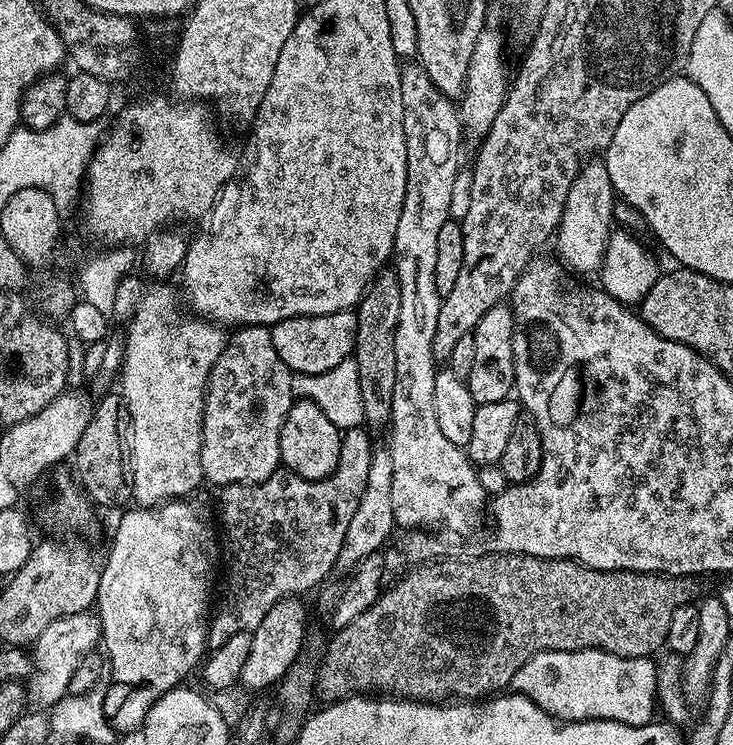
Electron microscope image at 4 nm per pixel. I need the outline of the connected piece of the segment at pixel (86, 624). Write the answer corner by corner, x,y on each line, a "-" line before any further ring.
91,611
60,616
54,622
50,622
50,626
46,626
46,630
42,630
42,634
30,648
32,666
35,672
26,681
29,705
40,710
50,710
60,699
69,695
68,687
70,686
70,678
74,678
74,670
78,670
78,666
88,655
97,651
101,640
101,620
99,615
93,614

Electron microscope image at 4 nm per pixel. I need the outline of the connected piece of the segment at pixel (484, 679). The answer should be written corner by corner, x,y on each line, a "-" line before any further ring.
491,554
492,556
476,556
473,560
448,560
437,558
431,562
421,563
409,576
391,585
380,593
380,597
366,610
366,614
358,614
354,622
335,633
336,637
327,641
324,650
324,663
320,665
320,673
316,679
316,692
324,702
345,700
348,696
361,694
379,694
384,698
402,700
419,700
421,704
444,704
445,702
479,702
493,694
500,694
511,685
514,674
534,654
543,652
573,652
597,648
610,654
618,654
626,658
646,656
655,657
659,648
663,649
668,642
670,618
674,618
674,610
683,604
693,603
696,588
686,576
662,576
655,572
611,572
610,570
594,570
576,560
547,560
533,556
514,556
511,554

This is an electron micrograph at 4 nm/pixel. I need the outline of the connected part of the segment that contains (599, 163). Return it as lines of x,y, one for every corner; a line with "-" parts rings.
589,159
574,178
574,186
570,186
560,227
554,237
554,245
556,244
557,250
560,251
559,259
571,271
573,268
574,271
588,276
591,272
592,275
599,273
604,267
608,237
614,231
617,203
618,197
610,182
610,174
606,170
603,159

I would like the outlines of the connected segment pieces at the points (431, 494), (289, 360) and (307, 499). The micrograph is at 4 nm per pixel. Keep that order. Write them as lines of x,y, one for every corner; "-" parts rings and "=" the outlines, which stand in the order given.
408,62
400,69
400,89
402,90
402,118
404,119
404,129
406,130
406,162
408,163
408,173
406,174
406,198
402,202
402,218
398,218
398,234
394,234
394,246
392,247
391,263
394,265
394,271
398,278
398,286
402,290
402,306
398,309
398,330
394,330
394,402
392,403
392,423
390,433
392,432
392,444
390,451
392,461
394,462
394,491
391,497
394,498
394,518
397,525
407,530
440,530
445,524
448,528
453,528
456,532
464,532
467,528
476,528
480,524
480,519
485,519
486,505
489,503
490,496
485,492
482,482
479,481
477,465
468,459
468,453
463,448
454,446
442,434
442,429
438,427
438,417
434,415
434,378
438,371
438,358
434,354
434,330
438,330
438,312
440,310
440,301
442,299
440,292
436,289
434,282
434,269
438,259
438,233
442,226
453,215
452,199
456,196
456,175
460,172
460,136
462,137
462,125
460,123
460,113
453,97
442,94
434,82
430,82
430,74
420,67
419,63
=
352,310
286,318
270,329
275,350
293,374
322,374
334,370
334,366
353,355
356,346
356,313
=
363,427
350,428
343,433
342,450
340,451
340,465
327,476
324,480
307,480
298,474
287,470
279,470
272,476
266,478
260,484
231,484
225,487
219,494
220,496
220,512
218,508
218,524
222,529
222,544
226,549
228,556
228,581
224,584
224,597
219,597
218,607
211,613
210,623
208,625
208,643
209,649
223,646
224,643
230,642
230,638
234,638
234,634
242,634
243,632
253,633
262,622
262,618
266,618
266,614
270,614
270,608
285,600
287,596
299,597
300,592
308,592
311,588
316,588
328,575
331,574
332,568
337,567
336,559
342,550
342,544
346,542
346,530
350,527
350,520
354,518
354,512
358,510
358,504
362,498
362,494
366,490
366,480
370,474
370,462
372,461
372,453
374,451
374,443
367,436
369,433

